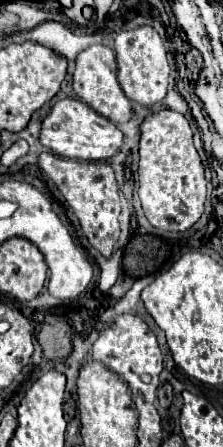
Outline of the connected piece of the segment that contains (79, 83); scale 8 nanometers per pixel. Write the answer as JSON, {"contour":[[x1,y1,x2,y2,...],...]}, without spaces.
{"contour":[[89,46,77,56,77,66,73,74,73,88,77,96,87,102,95,112,105,116,111,122,129,122,133,116,131,100,125,96,117,82,117,64,115,64,115,52,107,46]]}

